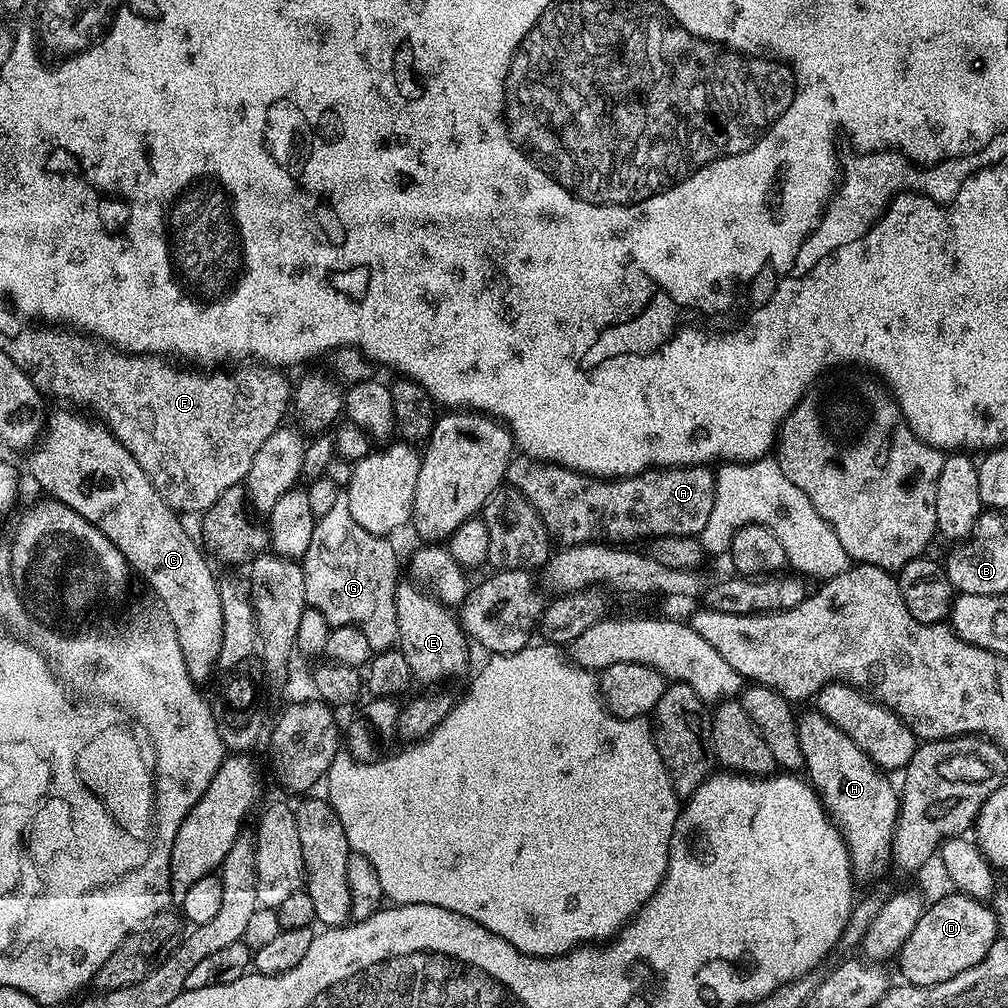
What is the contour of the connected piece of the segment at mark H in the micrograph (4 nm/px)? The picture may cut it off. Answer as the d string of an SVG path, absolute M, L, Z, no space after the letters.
M809 710L804 717L801 715L797 719L797 732L806 779L816 789L825 812L844 839L853 877L859 883L860 880L864 884L874 883L890 863L892 833L900 817L897 785L892 785L875 762L819 712Z

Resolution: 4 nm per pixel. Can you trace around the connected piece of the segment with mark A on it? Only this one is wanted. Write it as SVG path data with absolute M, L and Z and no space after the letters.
M513 455L508 463L507 487L518 490L534 506L542 526L546 526L549 537L557 545L569 548L575 544L607 542L613 546L632 546L635 540L651 542L657 536L695 536L710 522L710 510L714 510L716 474L708 466L685 466L683 468L649 468L637 476L601 478L575 472L562 464L547 464L532 456Z

